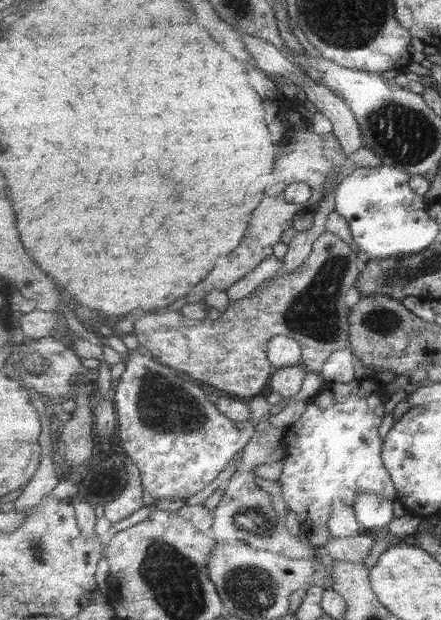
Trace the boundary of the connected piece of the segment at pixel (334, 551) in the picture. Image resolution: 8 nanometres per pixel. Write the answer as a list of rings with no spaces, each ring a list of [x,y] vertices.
[[[365,532],[352,537],[334,537],[330,534],[325,548],[334,561],[352,561],[354,564],[360,564],[374,549],[374,540],[366,536]]]

